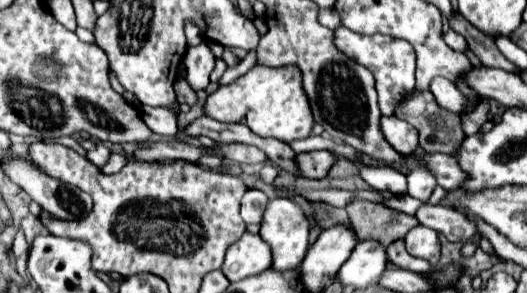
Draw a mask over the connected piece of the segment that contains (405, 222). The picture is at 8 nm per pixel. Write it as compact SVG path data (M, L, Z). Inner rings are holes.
M352 199L346 205L346 211L360 241L380 239L382 243L390 245L398 239L404 239L404 235L416 225L412 215L386 209L366 199Z

